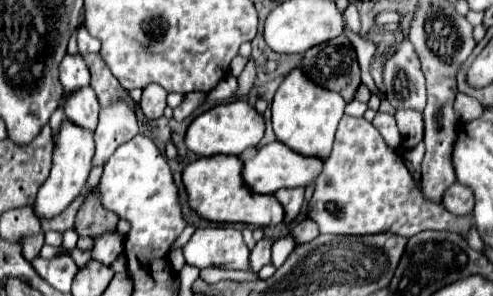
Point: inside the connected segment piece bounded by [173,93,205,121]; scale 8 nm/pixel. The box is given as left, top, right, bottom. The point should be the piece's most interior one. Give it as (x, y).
(191, 103)

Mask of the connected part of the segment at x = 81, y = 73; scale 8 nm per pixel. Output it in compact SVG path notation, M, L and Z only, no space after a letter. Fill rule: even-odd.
M67 55L59 67L59 81L63 85L63 97L75 93L81 87L89 85L89 69L81 55Z

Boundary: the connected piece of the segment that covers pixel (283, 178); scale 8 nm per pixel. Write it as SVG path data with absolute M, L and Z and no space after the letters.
M273 141L265 147L261 147L255 157L247 159L243 163L243 171L241 171L241 177L243 177L243 183L255 191L255 193L269 193L273 195L275 191L279 191L281 187L305 187L309 183L313 183L317 179L317 175L321 173L321 159L309 159L305 155L297 155L293 149L285 147L281 141Z

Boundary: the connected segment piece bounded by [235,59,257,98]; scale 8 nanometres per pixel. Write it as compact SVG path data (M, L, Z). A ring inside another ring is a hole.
M249 59L247 65L245 66L245 69L238 77L239 86L235 94L236 98L247 95L249 93L249 91L254 86L256 75L255 63L252 59Z

